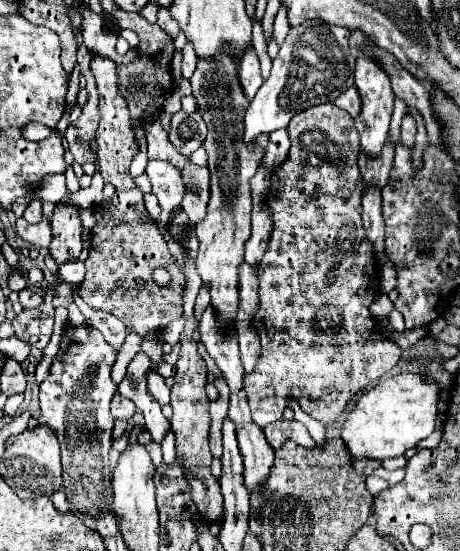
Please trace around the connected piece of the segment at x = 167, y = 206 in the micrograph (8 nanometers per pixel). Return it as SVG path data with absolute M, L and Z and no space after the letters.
M150 160L146 166L146 174L152 182L152 192L156 194L160 208L162 208L156 224L160 228L160 234L166 234L166 230L170 226L170 214L174 208L180 206L180 200L186 192L182 178L180 178L180 170L176 166L172 166L170 162Z

